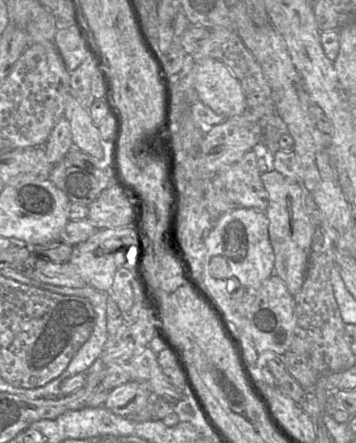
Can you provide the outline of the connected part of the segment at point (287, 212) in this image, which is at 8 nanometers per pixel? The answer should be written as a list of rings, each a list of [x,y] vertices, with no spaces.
[[[277,171],[262,173],[261,180],[268,193],[265,213],[269,220],[269,237],[275,256],[274,274],[285,283],[294,297],[305,279],[311,243],[316,230],[303,210],[303,196],[306,191],[300,182],[290,181]]]

